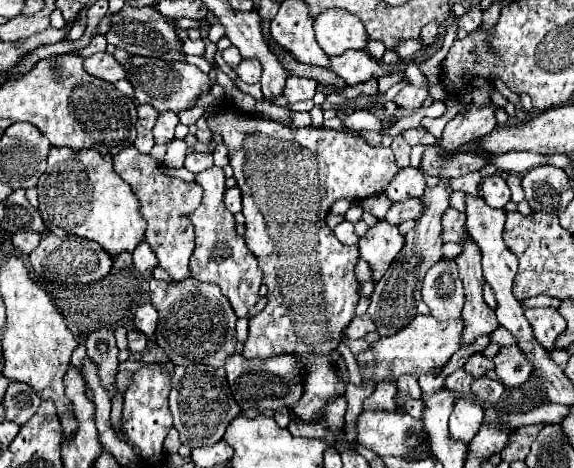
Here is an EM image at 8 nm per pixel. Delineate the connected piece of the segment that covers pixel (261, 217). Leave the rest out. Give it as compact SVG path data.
M228 108L228 110L218 110L214 112L212 116L206 118L208 122L208 128L216 134L222 136L224 144L228 146L228 154L230 154L230 166L234 170L234 178L238 182L238 188L242 190L242 214L246 218L244 226L246 226L246 232L244 232L244 240L248 244L248 248L254 252L254 256L258 258L258 266L262 270L262 282L266 284L268 288L268 304L266 308L250 320L250 334L248 334L248 340L244 344L244 352L242 356L244 358L272 358L272 356L278 356L278 354L300 354L300 358L304 358L304 370L306 370L306 376L304 376L304 394L300 398L300 402L296 402L296 406L292 408L292 412L304 420L304 422L318 422L318 420L324 420L324 406L328 400L336 398L336 396L344 396L346 392L346 384L338 380L336 376L336 366L334 362L330 360L330 354L338 348L338 344L344 340L344 330L348 326L348 322L352 322L354 318L354 310L356 310L356 304L360 300L360 292L358 292L358 280L354 276L354 264L358 260L358 246L342 246L332 230L326 226L326 214L330 210L330 206L338 200L338 198L346 198L346 200L364 200L372 194L378 194L378 192L384 192L384 186L388 186L388 182L392 182L392 178L396 176L396 170L400 170L396 166L396 160L394 160L394 152L392 148L384 148L384 146L368 146L362 138L354 138L350 134L344 134L344 132L338 132L338 130L328 130L328 128L302 128L302 130L296 130L296 128L288 128L288 126L282 126L280 122L272 122L272 120L264 120L260 116L250 116L250 114L242 114L242 112L236 112L234 108Z

